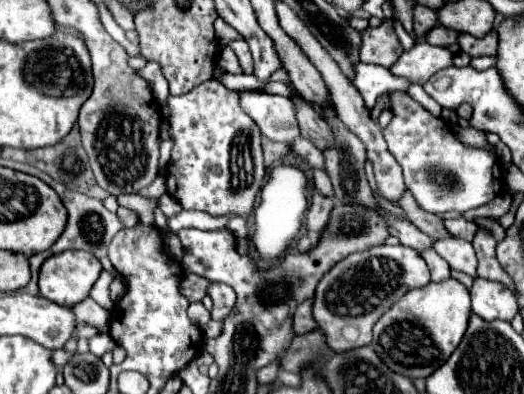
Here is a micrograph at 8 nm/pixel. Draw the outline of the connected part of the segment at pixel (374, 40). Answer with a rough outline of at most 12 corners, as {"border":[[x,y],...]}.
{"border":[[390,19],[362,31],[360,59],[390,69],[402,47]]}

